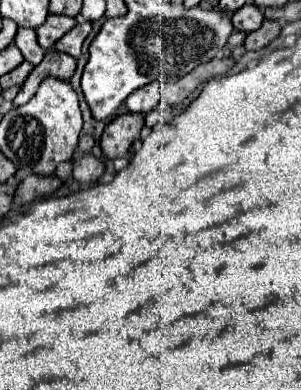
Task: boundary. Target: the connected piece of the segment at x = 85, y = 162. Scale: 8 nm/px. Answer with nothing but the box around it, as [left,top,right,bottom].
[73,155,105,183]

